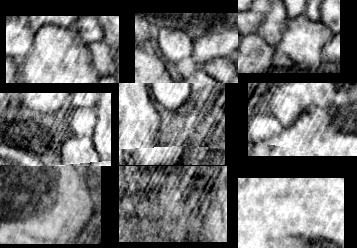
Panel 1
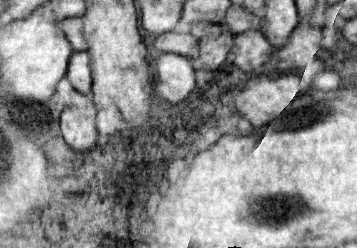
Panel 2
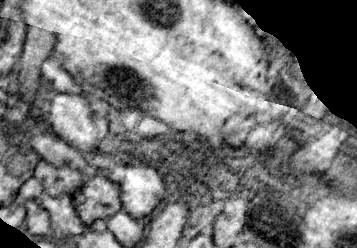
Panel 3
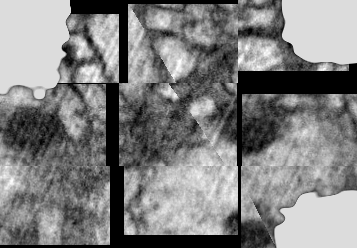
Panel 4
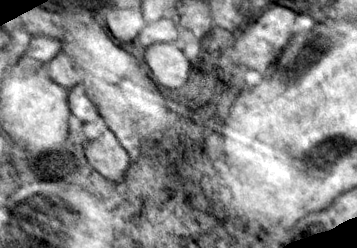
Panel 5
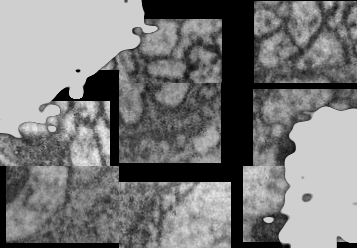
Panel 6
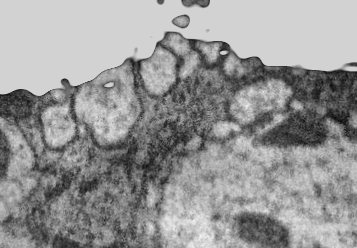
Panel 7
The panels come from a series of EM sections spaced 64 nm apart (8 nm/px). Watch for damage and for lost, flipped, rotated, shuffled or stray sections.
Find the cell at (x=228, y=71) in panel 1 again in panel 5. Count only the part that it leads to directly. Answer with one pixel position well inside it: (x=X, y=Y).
(x=165, y=30)

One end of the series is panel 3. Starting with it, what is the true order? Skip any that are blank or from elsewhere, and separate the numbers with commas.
3, 4, 6, 2, 5, 7, 1

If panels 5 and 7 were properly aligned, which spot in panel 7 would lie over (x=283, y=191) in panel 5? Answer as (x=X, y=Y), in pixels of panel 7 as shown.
(x=190, y=239)

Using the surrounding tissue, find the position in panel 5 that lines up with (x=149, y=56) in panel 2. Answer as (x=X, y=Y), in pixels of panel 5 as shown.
(x=134, y=59)

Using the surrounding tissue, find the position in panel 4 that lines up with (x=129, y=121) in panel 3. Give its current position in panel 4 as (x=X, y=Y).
(x=210, y=101)

